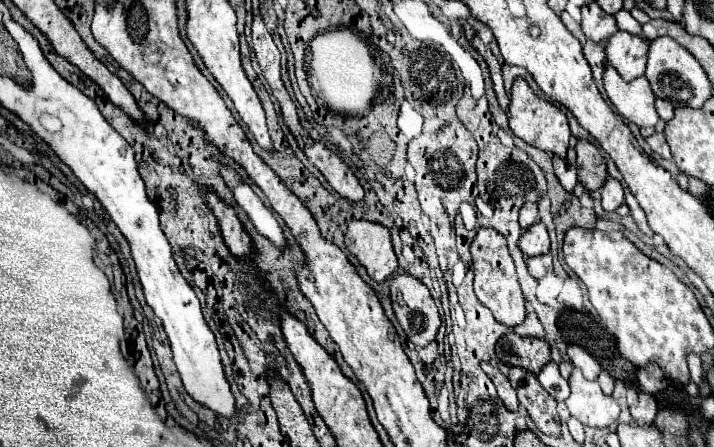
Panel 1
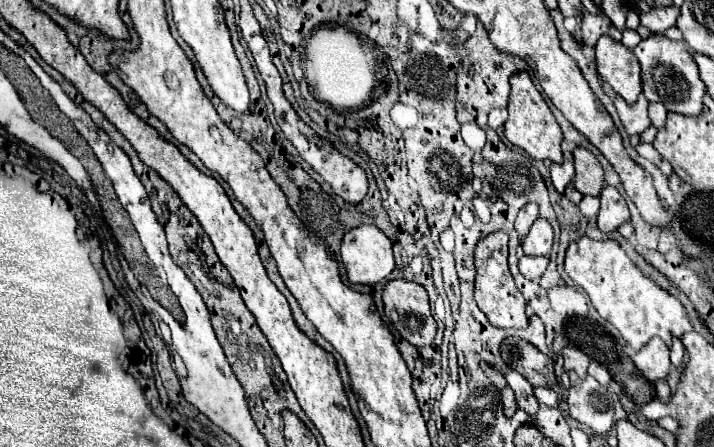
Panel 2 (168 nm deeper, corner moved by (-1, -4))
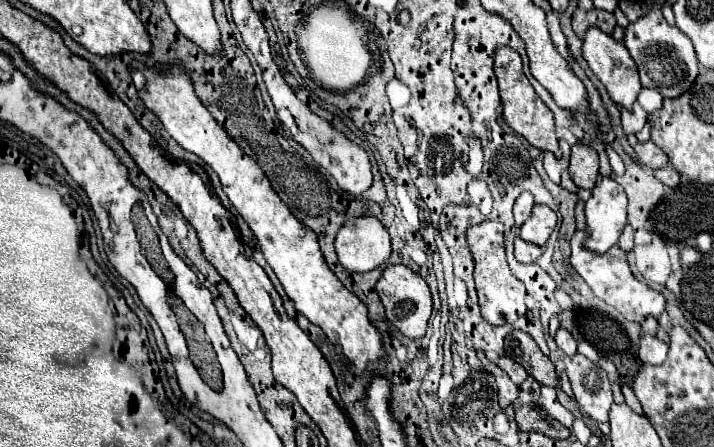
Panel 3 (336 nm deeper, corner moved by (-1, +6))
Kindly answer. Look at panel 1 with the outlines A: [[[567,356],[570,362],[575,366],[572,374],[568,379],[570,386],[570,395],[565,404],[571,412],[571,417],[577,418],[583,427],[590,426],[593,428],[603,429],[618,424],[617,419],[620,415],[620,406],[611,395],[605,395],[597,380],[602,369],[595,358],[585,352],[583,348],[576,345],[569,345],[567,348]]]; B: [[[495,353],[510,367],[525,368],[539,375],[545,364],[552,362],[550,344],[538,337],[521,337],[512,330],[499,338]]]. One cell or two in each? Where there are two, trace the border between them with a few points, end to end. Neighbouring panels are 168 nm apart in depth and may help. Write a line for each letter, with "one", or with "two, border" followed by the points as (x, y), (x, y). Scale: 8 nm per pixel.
A: two, border (575, 367), (588, 379), (596, 380)
B: one

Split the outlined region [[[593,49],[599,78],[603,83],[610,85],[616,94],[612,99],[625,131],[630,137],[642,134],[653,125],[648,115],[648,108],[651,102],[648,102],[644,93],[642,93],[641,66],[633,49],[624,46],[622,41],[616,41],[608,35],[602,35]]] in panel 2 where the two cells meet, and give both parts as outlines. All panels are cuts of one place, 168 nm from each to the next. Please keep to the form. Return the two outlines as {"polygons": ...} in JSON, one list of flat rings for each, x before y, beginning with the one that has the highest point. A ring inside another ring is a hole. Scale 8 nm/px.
{"polygons":[[[602,35,593,49,599,78,628,104,635,103,642,88,641,66,633,49,608,35]],[[641,93,633,104,628,104,626,100,621,99,618,95,615,95,612,99,618,116,620,116,621,124,630,137,642,134,653,125,648,115,651,102,645,99,644,93]]]}

